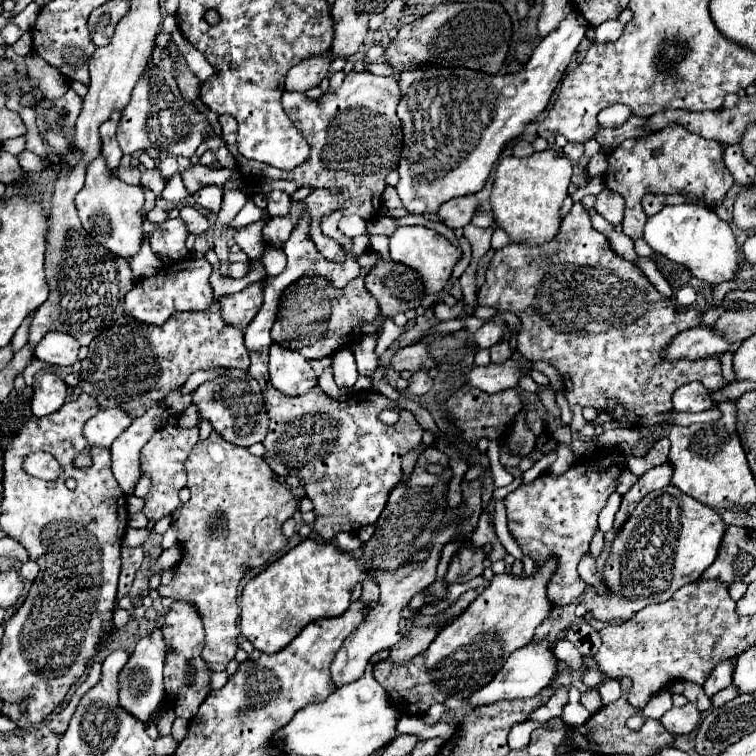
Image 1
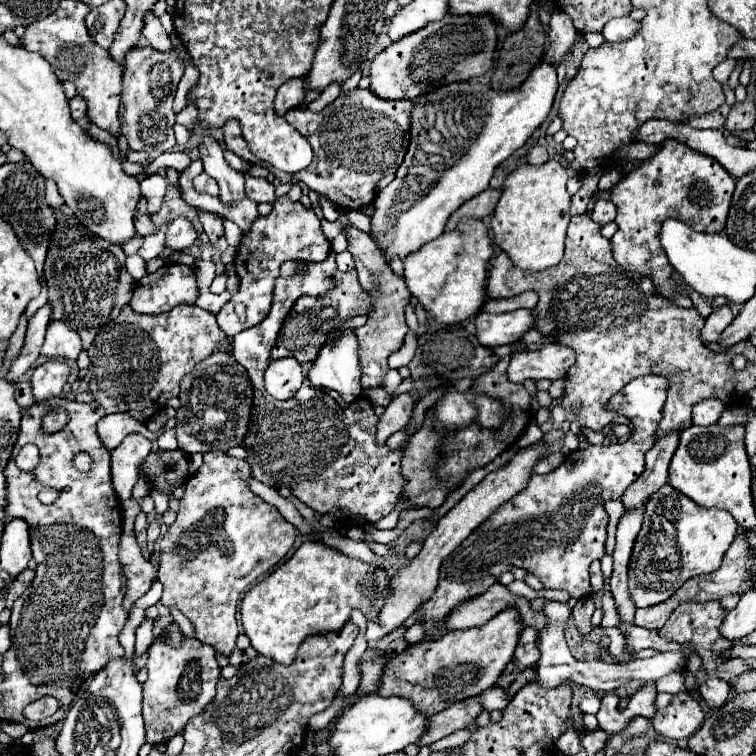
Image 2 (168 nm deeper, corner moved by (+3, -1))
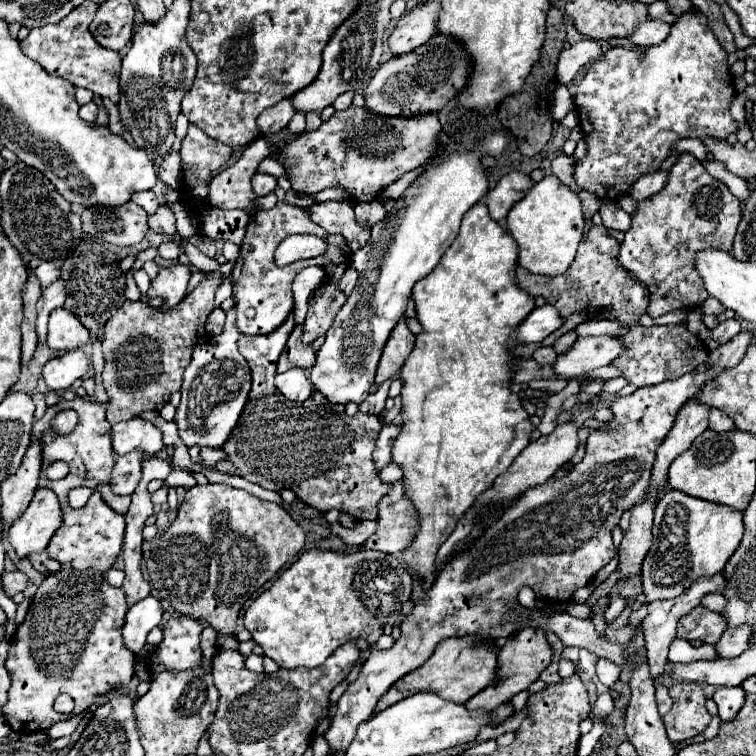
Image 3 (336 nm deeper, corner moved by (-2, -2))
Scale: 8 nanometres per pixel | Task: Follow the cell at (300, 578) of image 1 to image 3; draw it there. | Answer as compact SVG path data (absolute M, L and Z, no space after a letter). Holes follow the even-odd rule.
M307 550L301 558L291 564L277 582L267 588L253 604L245 610L243 622L251 632L253 640L263 648L263 654L275 660L281 668L317 668L321 666L341 644L363 638L375 644L383 634L391 634L401 608L411 600L411 574L405 564L393 554L363 550L353 554L339 554L333 550Z

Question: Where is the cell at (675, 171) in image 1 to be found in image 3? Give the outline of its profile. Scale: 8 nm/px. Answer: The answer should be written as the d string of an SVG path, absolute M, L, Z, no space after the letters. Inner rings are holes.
M687 152L681 154L669 172L667 186L655 196L637 204L637 212L633 214L633 224L625 232L625 240L621 242L621 252L619 252L619 262L639 280L647 282L651 294L647 314L651 318L659 318L671 310L691 310L691 306L701 306L709 298L707 290L703 288L699 272L695 272L695 252L701 252L703 248L719 248L731 252L739 220L741 220L741 206L739 200L729 192L729 188L723 182L715 180L693 154Z

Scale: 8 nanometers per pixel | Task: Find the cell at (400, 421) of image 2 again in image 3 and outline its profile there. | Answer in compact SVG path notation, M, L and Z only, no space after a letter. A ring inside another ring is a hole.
M383 426L381 434L379 434L379 440L377 440L377 446L375 446L375 452L373 452L373 462L375 462L375 468L377 470L383 470L385 466L389 466L391 462L391 448L393 448L393 442L399 434L399 426Z

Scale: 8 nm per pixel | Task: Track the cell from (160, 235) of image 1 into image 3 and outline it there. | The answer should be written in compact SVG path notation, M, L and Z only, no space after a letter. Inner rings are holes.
M135 202L123 204L119 208L83 208L83 204L73 204L83 220L83 232L95 236L103 242L115 246L131 246L143 240L147 234L147 212Z

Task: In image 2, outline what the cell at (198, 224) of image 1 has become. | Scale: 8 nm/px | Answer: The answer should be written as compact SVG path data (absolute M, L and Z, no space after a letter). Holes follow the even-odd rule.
M176 217L166 231L166 247L170 249L188 249L198 239L194 225L186 217Z

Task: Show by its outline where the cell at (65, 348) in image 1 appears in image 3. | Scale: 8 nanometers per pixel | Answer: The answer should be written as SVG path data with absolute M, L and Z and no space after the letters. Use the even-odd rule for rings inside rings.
M57 308L49 316L49 332L47 332L47 346L51 350L77 350L89 344L89 332L79 322L79 318L65 308Z

